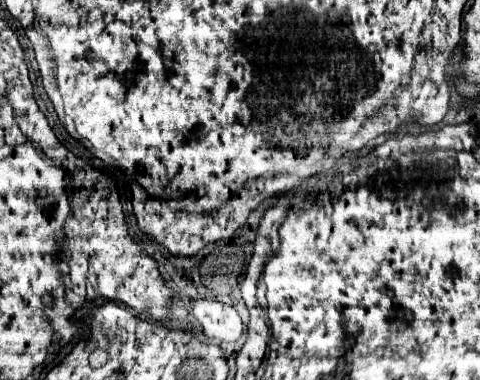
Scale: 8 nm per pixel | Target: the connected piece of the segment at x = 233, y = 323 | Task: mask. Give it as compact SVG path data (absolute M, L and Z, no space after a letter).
M197 300L193 314L201 322L207 338L237 342L243 334L241 316L229 304L213 300Z

